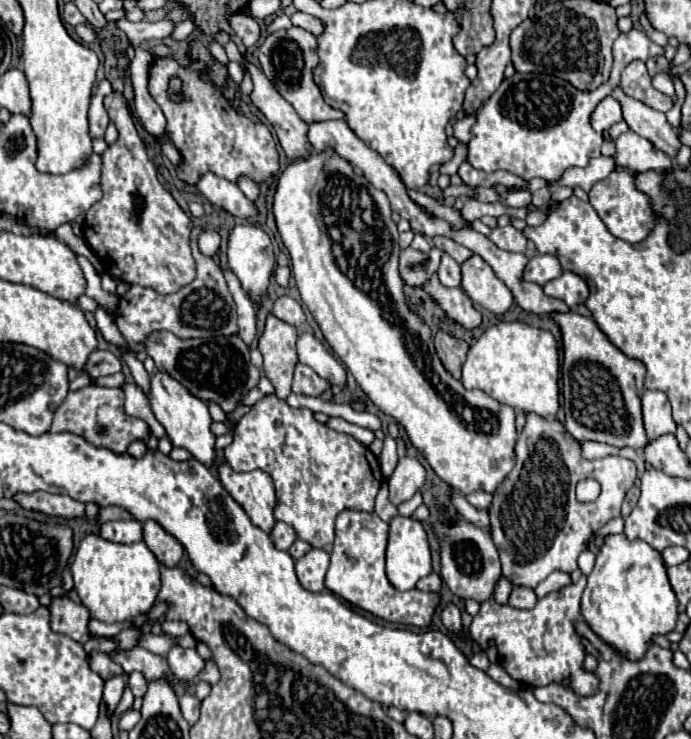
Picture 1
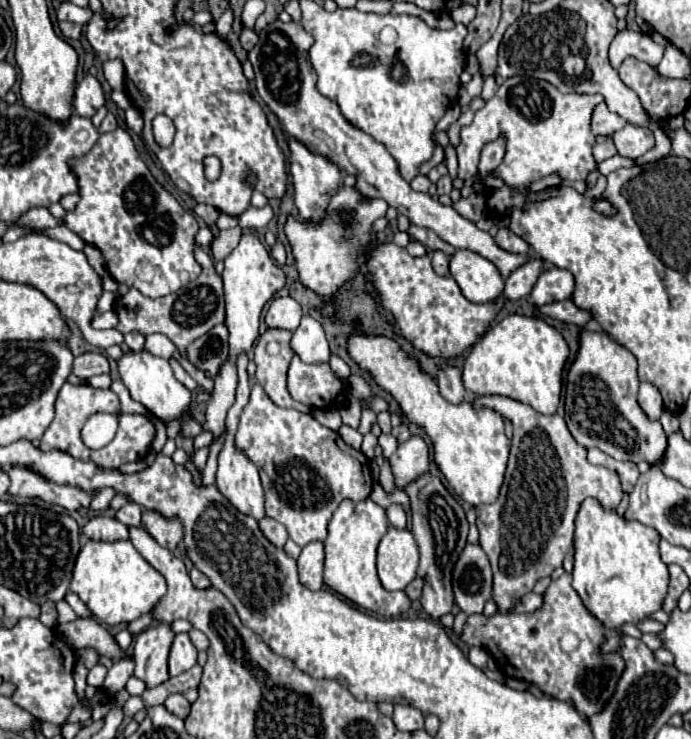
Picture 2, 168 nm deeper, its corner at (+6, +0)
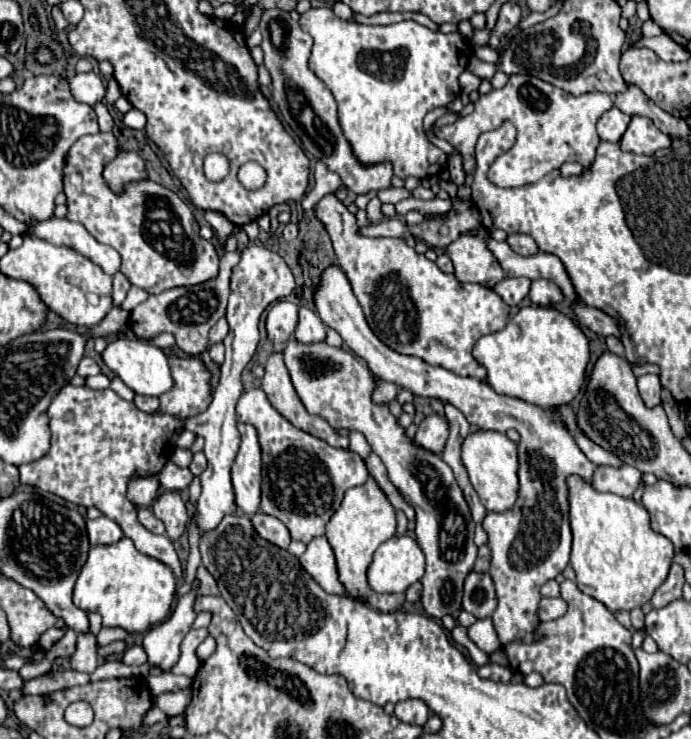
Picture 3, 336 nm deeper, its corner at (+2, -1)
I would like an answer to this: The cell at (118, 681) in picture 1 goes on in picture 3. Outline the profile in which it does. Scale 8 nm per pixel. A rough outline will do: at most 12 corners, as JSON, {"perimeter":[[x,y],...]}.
{"perimeter":[[140,645],[126,649],[126,665],[144,665],[146,651]]}

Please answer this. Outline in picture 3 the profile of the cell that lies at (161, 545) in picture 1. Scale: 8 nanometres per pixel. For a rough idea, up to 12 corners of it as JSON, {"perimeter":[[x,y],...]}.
{"perimeter":[[178,491],[158,495],[152,511],[178,539],[188,513]]}

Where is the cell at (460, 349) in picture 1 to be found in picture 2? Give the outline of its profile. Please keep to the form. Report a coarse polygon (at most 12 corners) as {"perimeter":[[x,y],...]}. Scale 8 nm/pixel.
{"perimeter":[[438,368],[436,382],[448,402],[462,402],[460,370]]}

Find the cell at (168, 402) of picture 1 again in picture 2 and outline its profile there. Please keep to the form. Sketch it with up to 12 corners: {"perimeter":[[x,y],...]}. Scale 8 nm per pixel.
{"perimeter":[[150,352],[118,360],[132,400],[196,438],[192,392]]}

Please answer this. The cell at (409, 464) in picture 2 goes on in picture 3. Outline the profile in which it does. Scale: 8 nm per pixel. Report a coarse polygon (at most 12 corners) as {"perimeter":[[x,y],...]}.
{"perimeter":[[446,415],[420,423],[414,443],[440,453],[448,439]]}

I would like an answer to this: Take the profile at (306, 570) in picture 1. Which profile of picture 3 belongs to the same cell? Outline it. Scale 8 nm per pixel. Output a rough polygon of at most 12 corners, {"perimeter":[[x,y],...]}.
{"perimeter":[[314,537],[300,563],[324,591],[350,595],[338,579],[326,537]]}

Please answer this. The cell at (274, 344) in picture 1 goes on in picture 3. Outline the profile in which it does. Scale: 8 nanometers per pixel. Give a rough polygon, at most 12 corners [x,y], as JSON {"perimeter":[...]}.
{"perimeter":[[282,353],[268,357],[262,391],[296,429],[332,447],[348,447],[324,419],[302,405]]}

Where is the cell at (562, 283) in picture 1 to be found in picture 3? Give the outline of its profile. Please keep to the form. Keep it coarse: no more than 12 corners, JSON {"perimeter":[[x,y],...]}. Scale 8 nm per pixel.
{"perimeter":[[548,279],[530,287],[534,305],[554,305],[564,299],[560,287]]}

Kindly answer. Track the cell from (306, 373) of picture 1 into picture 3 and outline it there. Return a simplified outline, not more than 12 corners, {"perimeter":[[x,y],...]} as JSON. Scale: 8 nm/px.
{"perimeter":[[290,337],[308,413],[364,433],[416,509],[424,611],[456,619],[478,547],[452,469],[354,353]]}

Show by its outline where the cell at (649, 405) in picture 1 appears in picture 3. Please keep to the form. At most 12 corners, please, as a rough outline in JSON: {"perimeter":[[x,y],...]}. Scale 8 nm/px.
{"perimeter":[[640,375],[638,391],[646,407],[660,405],[660,379]]}

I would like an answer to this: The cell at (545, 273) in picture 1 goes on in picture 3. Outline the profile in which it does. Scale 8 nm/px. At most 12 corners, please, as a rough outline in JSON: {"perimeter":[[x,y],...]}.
{"perimeter":[[504,277],[498,291],[514,307],[528,295],[526,277]]}

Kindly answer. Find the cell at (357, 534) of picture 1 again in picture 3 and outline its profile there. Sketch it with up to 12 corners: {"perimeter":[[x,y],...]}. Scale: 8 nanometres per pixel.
{"perimeter":[[368,477],[344,493],[326,525],[348,593],[378,611],[400,595],[378,595],[366,567],[396,533],[396,511]]}

